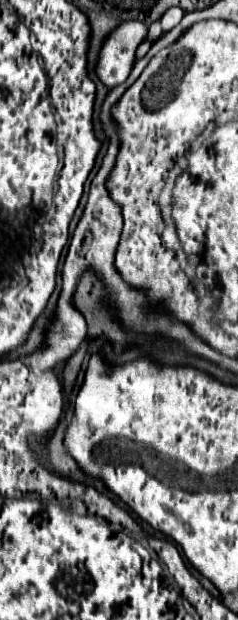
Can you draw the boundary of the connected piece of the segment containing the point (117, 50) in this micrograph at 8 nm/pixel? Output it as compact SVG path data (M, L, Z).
M128 19L128 23L120 23L120 27L108 35L96 65L96 75L108 89L128 79L136 61L136 49L146 39L146 33L148 27L144 27L144 23L138 19Z

